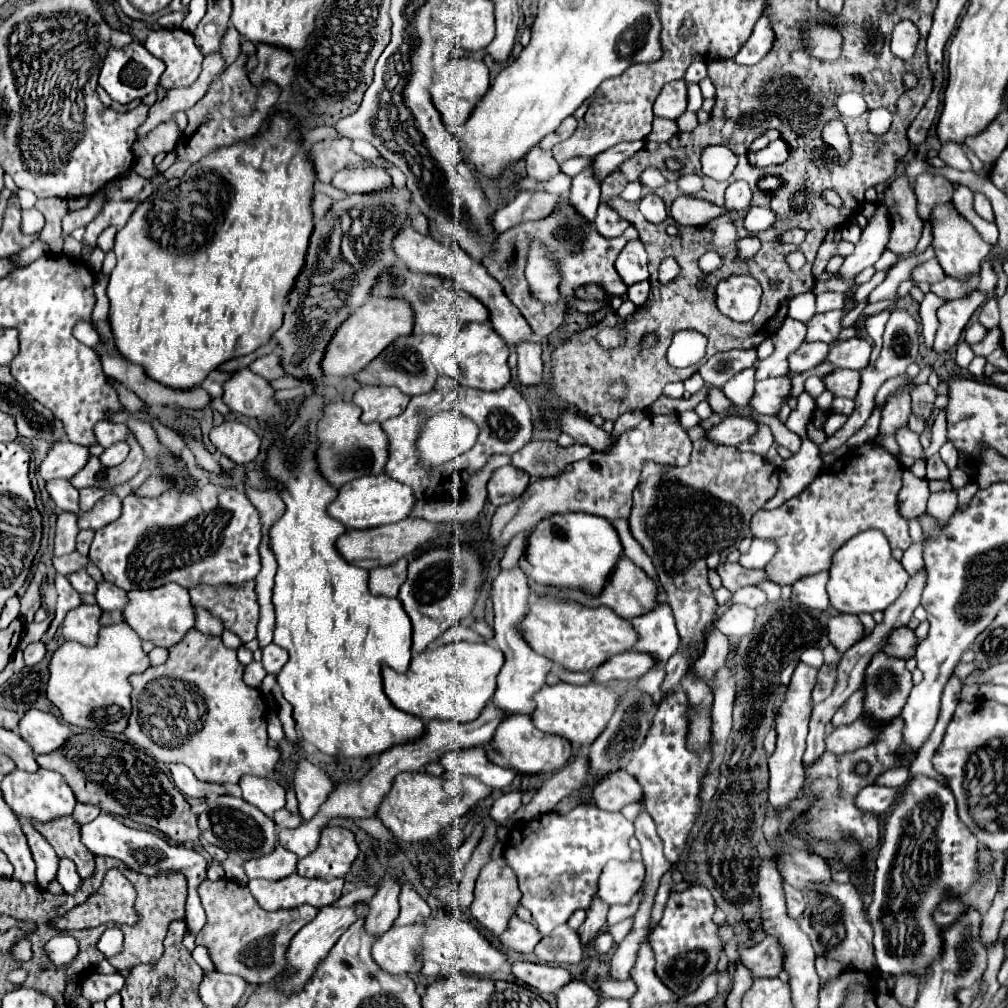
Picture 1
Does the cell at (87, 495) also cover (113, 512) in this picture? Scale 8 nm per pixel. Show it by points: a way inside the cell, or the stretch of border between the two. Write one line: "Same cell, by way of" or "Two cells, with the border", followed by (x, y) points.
Two cells, with the border (80, 513), (86, 514), (87, 512), (90, 512), (95, 507), (95, 504), (103, 496), (105, 496), (107, 492)

